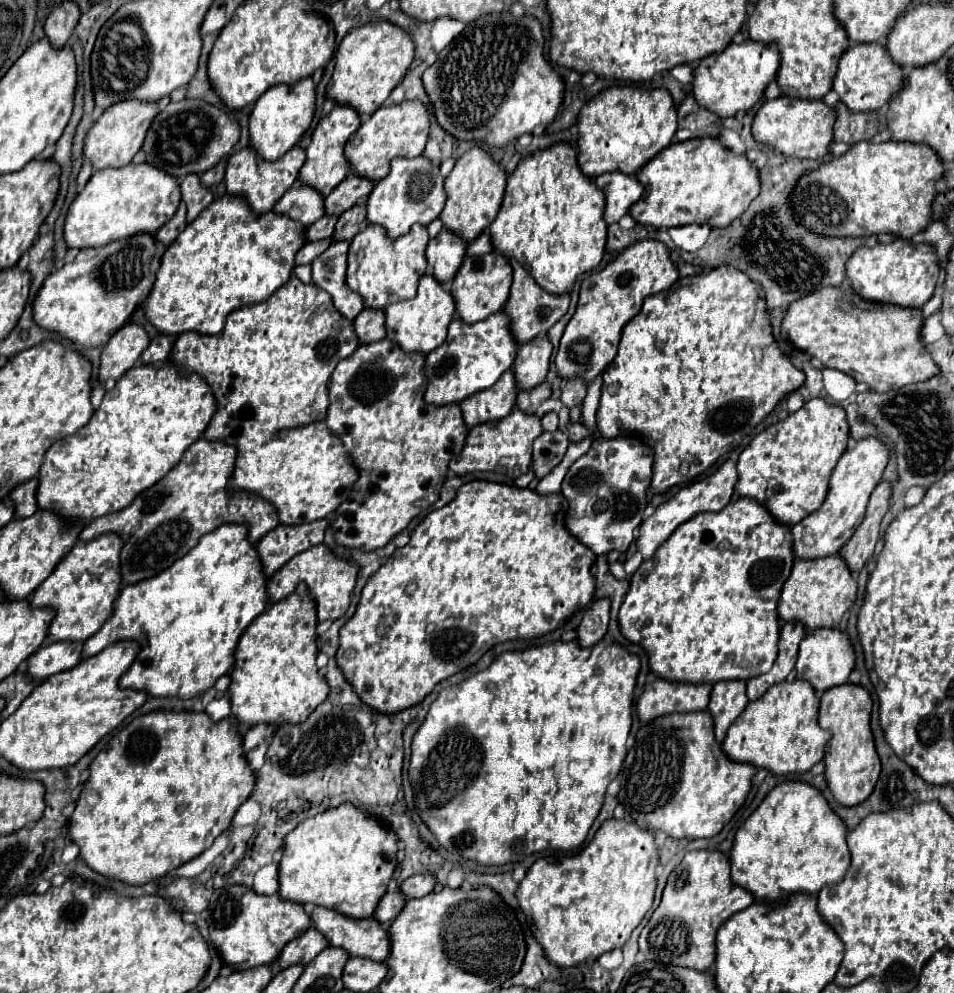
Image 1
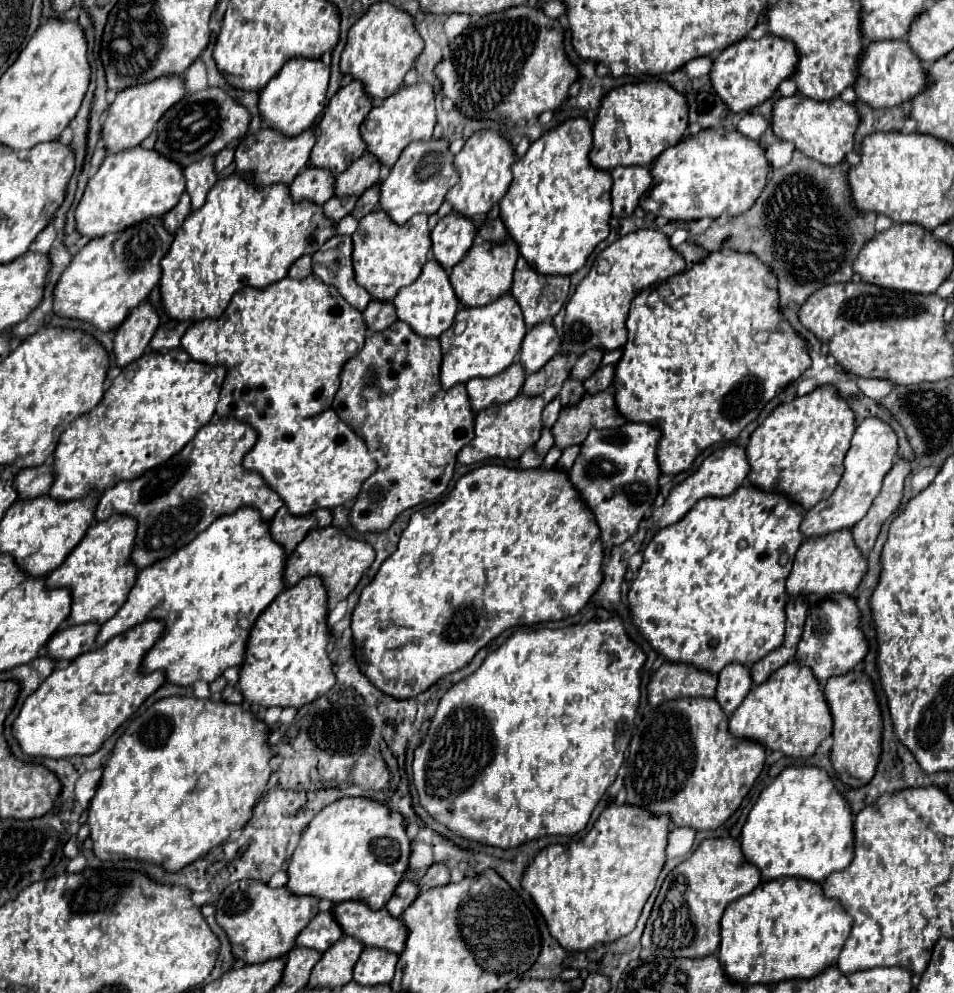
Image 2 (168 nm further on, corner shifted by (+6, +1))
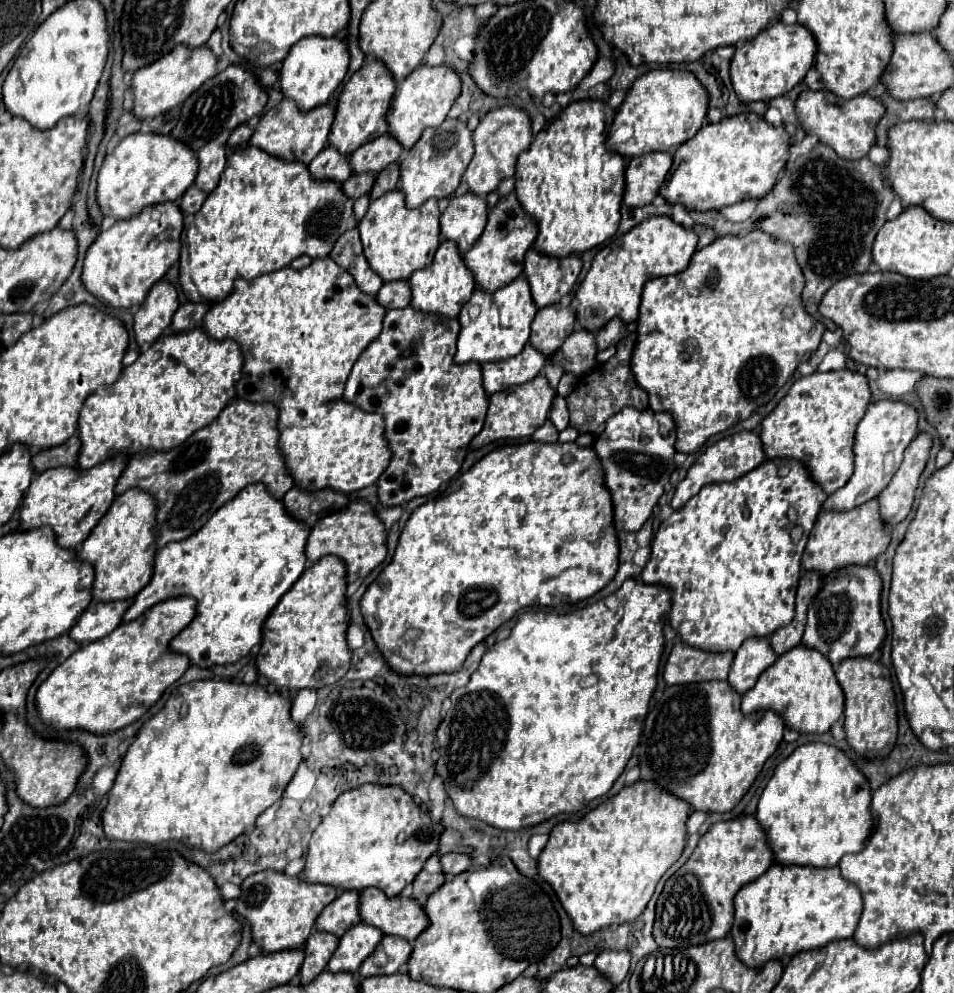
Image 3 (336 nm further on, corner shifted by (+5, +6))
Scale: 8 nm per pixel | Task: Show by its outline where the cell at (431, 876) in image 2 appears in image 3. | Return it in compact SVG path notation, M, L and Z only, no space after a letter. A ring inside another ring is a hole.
M447 853L441 857L441 865L443 865L443 871L449 881L451 877L455 877L471 867L471 857L463 855L463 853Z

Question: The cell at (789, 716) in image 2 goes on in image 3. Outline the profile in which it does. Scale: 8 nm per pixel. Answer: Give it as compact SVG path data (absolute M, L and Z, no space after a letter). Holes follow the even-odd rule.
M799 645L783 653L771 667L761 673L755 687L743 695L741 709L743 713L773 709L791 729L801 733L827 733L845 711L845 695L835 677L831 661L821 651Z

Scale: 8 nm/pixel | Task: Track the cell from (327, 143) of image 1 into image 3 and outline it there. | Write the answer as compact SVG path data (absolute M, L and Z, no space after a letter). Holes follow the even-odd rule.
M365 59L365 65L347 81L337 101L335 121L329 133L329 145L337 147L339 153L351 155L361 145L383 135L387 131L387 109L395 93L395 77L379 59Z

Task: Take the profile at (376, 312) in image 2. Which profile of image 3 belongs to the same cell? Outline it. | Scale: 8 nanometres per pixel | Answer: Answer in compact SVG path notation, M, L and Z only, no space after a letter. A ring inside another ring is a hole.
M407 281L383 283L383 287L377 293L377 301L385 309L407 307L411 303L411 287L407 287Z

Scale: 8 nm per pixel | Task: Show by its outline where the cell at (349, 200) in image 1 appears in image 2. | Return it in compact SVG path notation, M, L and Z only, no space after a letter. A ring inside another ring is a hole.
M364 154L358 160L354 160L350 168L342 172L342 176L336 176L334 196L340 198L360 196L370 186L378 184L378 180L380 180L380 162L374 156Z

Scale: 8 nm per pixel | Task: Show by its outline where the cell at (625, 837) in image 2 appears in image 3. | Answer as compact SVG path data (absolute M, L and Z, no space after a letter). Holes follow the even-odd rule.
M637 781L627 785L613 799L601 803L579 821L561 821L553 827L551 837L539 855L539 875L551 883L563 909L573 919L579 933L591 935L611 923L627 923L637 919L647 907L663 873L681 857L687 841L687 819L691 805L675 795L667 795L659 783Z

